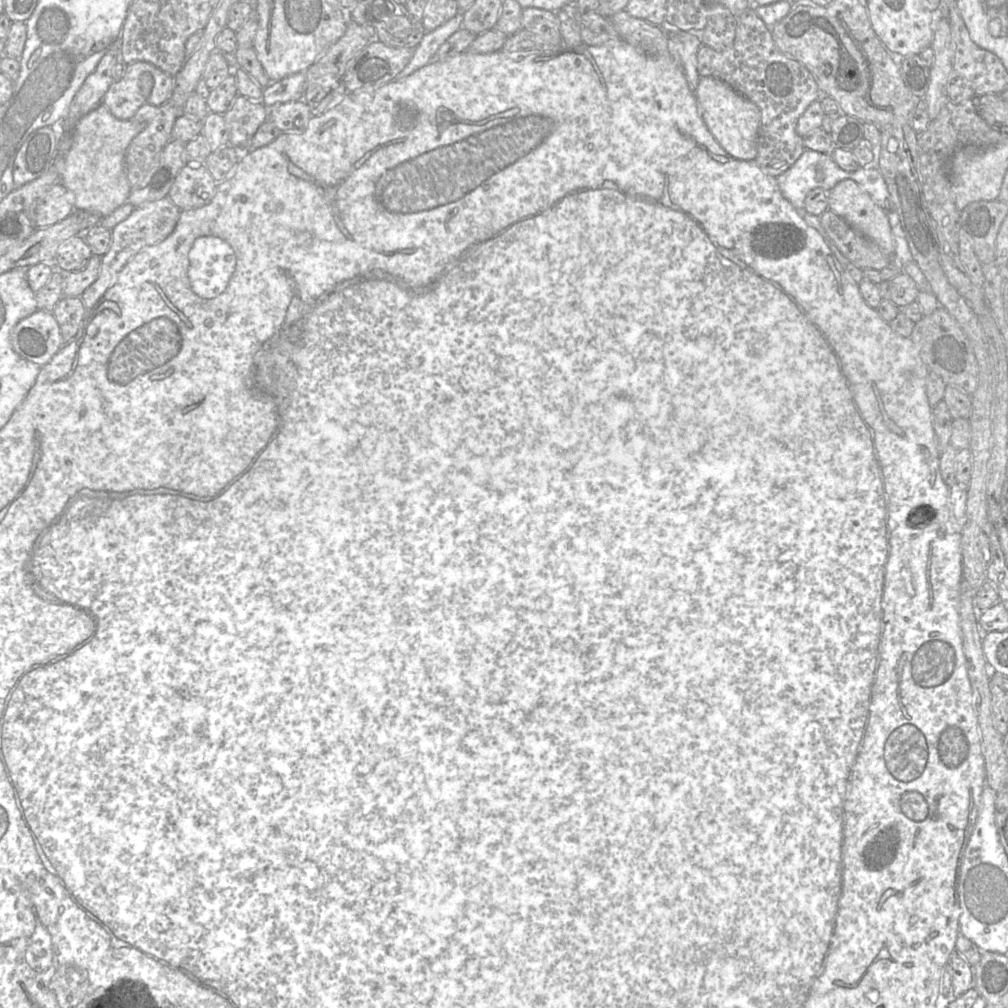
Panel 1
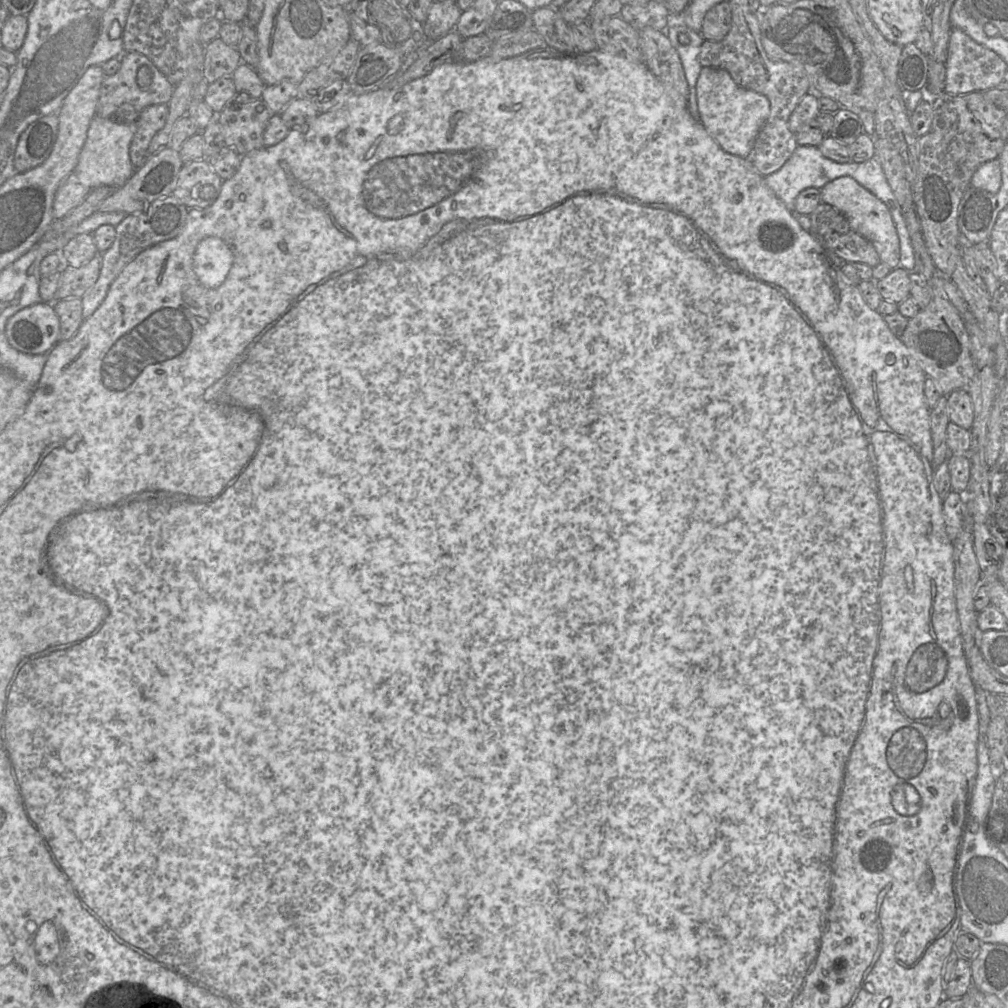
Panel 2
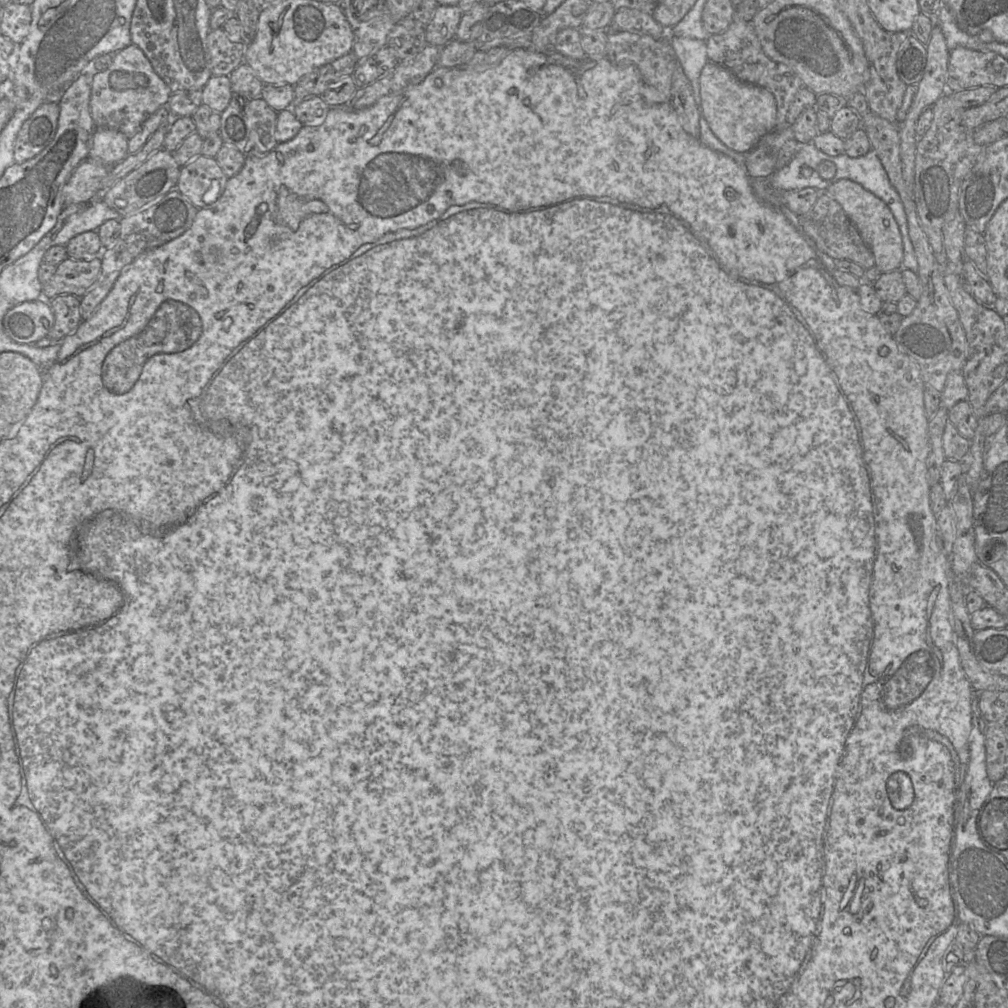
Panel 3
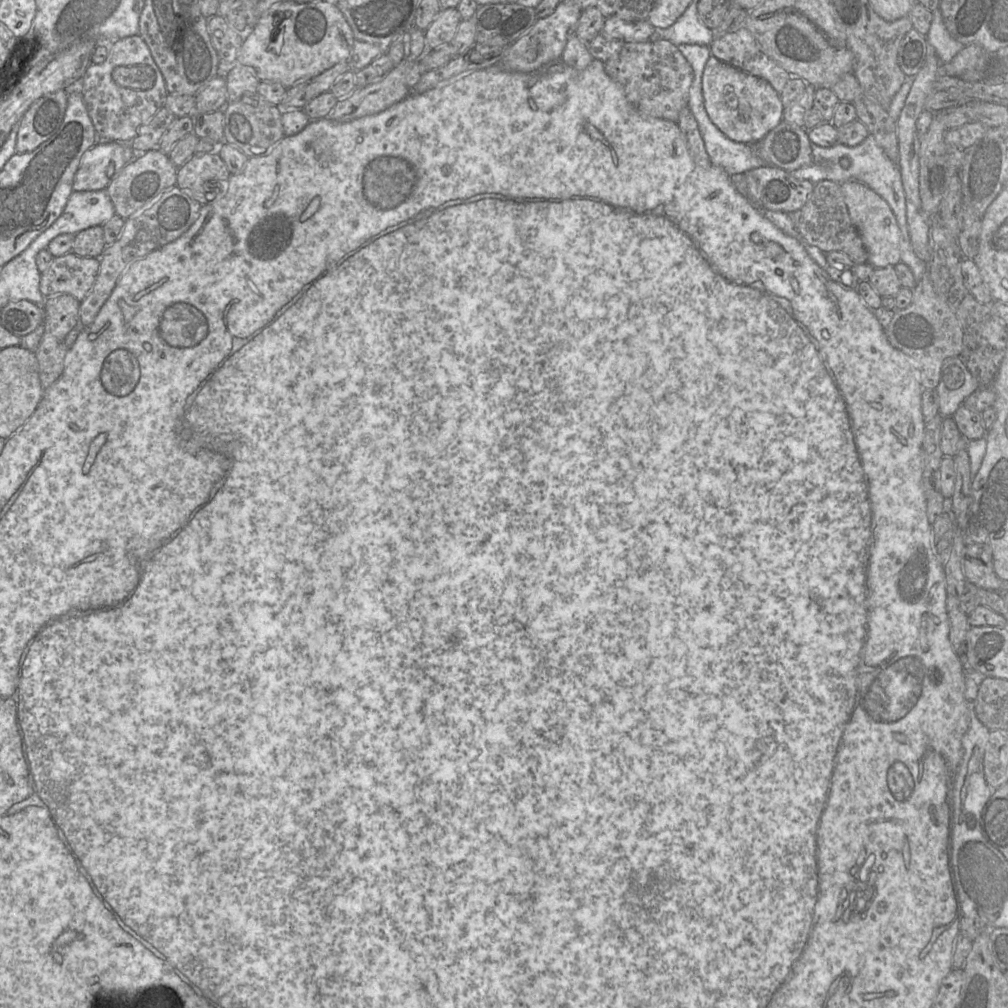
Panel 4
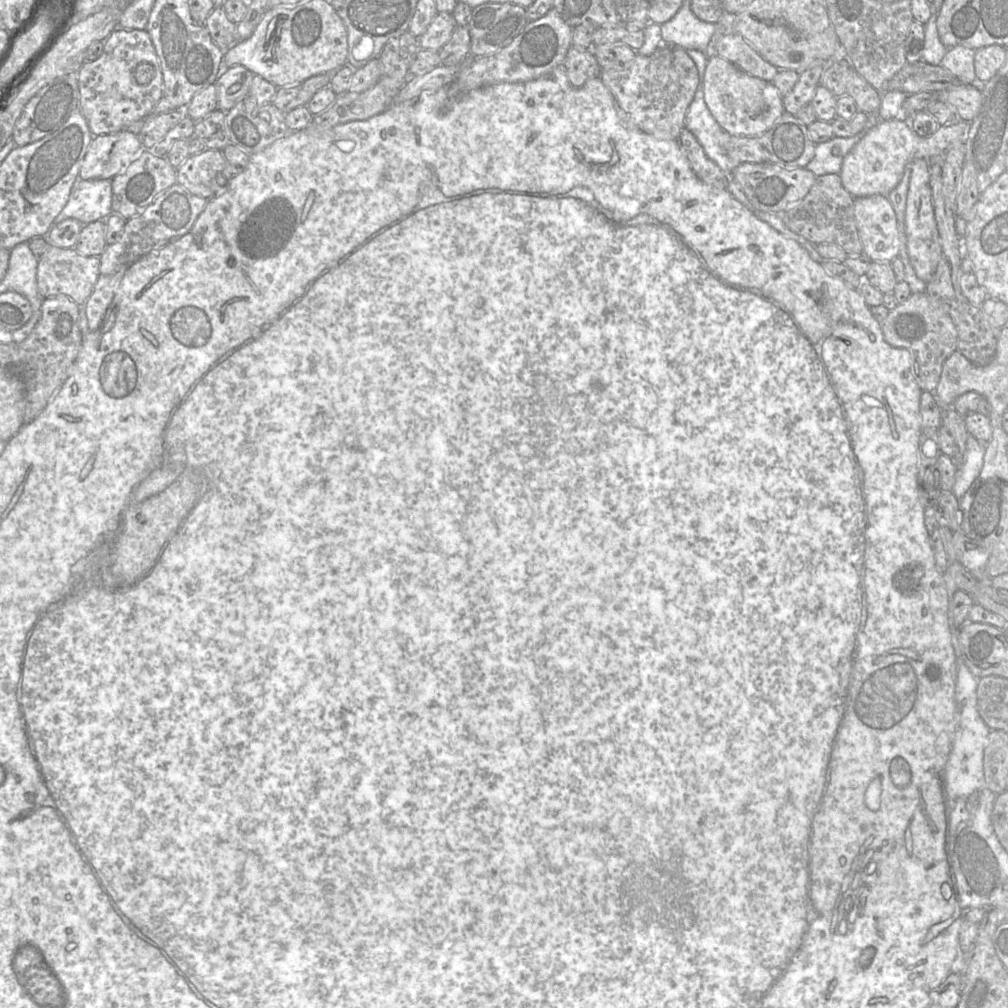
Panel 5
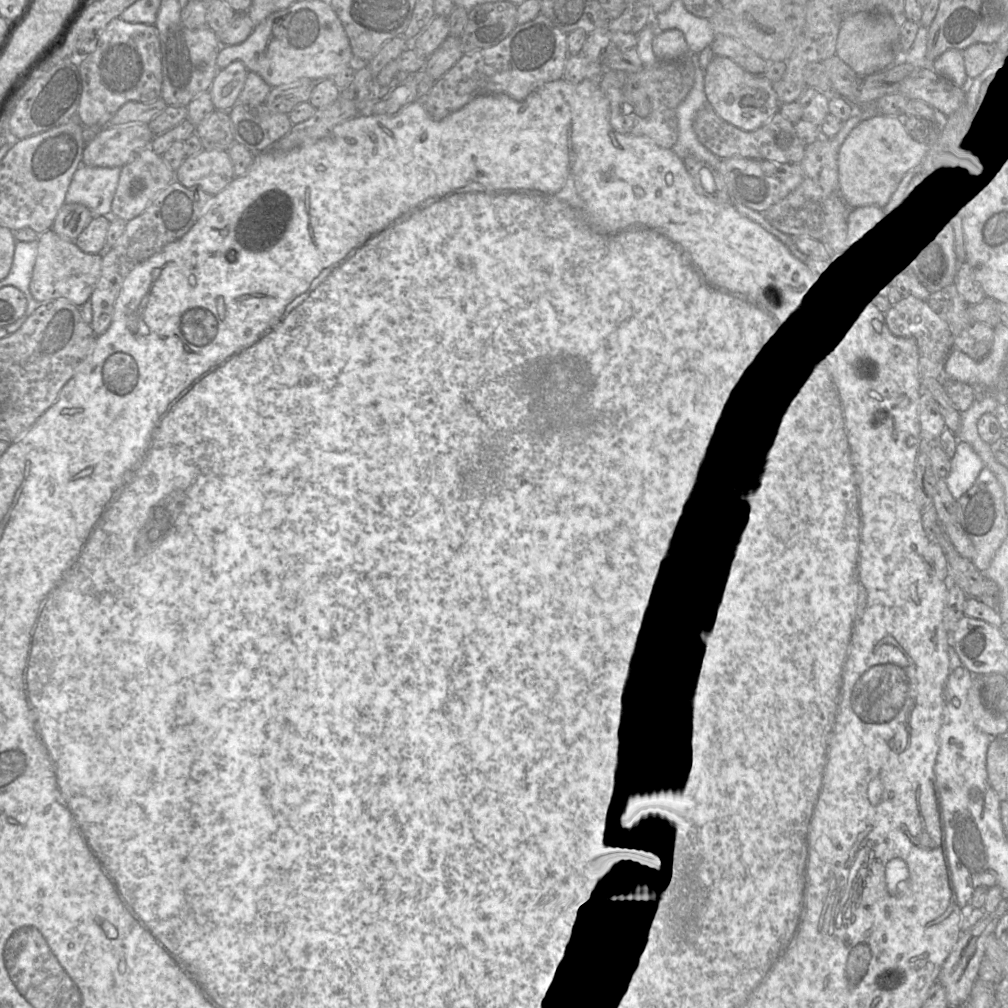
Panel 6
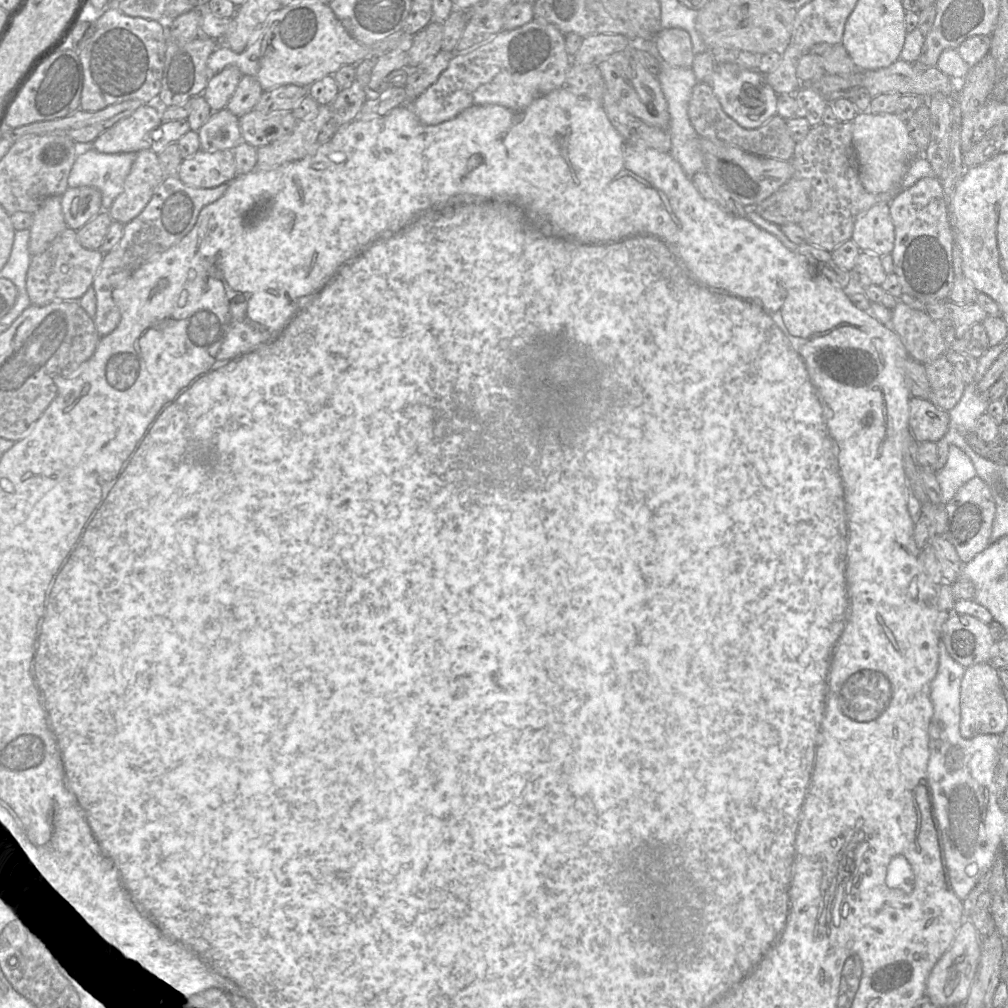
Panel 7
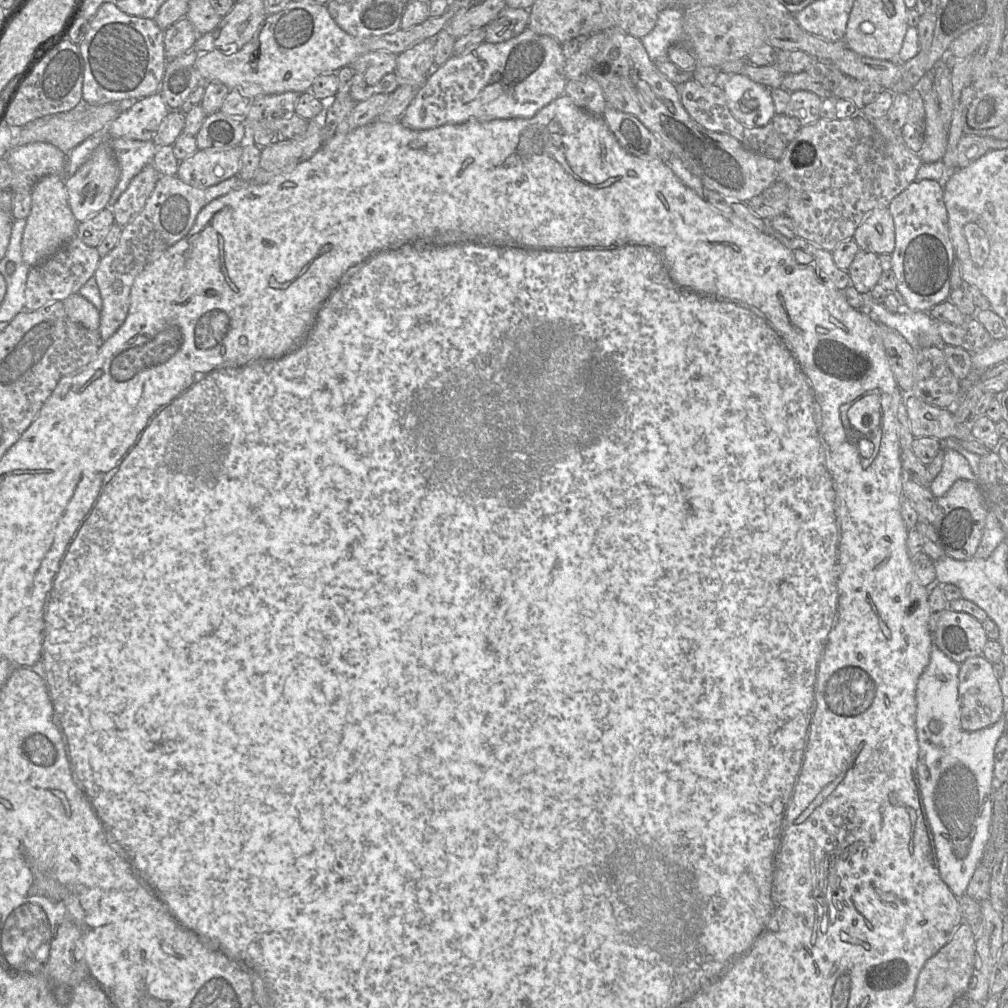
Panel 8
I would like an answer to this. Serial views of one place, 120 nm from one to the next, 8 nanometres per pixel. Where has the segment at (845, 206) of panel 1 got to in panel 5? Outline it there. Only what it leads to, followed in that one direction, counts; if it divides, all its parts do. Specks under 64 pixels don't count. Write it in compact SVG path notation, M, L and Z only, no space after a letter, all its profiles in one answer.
M882 195L854 199L854 217L863 254L873 262L888 262L898 257L899 233L895 211Z

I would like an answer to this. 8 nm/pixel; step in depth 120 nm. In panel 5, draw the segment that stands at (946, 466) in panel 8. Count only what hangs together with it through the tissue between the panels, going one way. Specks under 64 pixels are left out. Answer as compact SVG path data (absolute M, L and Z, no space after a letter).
M968 433L966 450L962 464L957 467L952 493L961 499L980 474L983 466L985 445Z

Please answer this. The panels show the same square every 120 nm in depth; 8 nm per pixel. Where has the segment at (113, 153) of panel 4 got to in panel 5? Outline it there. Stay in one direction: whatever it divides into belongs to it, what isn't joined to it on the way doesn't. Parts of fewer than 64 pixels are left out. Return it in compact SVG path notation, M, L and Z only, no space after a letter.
M129 130L94 136L79 170L83 180L112 179L143 150L137 134Z

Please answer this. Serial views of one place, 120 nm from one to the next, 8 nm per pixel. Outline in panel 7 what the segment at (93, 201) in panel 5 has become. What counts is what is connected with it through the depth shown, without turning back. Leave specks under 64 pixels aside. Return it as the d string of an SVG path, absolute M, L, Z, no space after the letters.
M92 147L81 149L70 171L68 187L89 186L97 188L102 196L102 209L108 211L116 197L123 192L125 178L136 157L137 153L135 152L105 154Z

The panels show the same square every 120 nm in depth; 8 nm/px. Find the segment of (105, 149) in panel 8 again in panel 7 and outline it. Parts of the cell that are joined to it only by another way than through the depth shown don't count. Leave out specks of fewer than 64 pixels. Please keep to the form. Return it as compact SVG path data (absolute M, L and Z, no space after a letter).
M68 187L61 196L62 212L67 228L78 231L102 209L101 192L94 187Z

